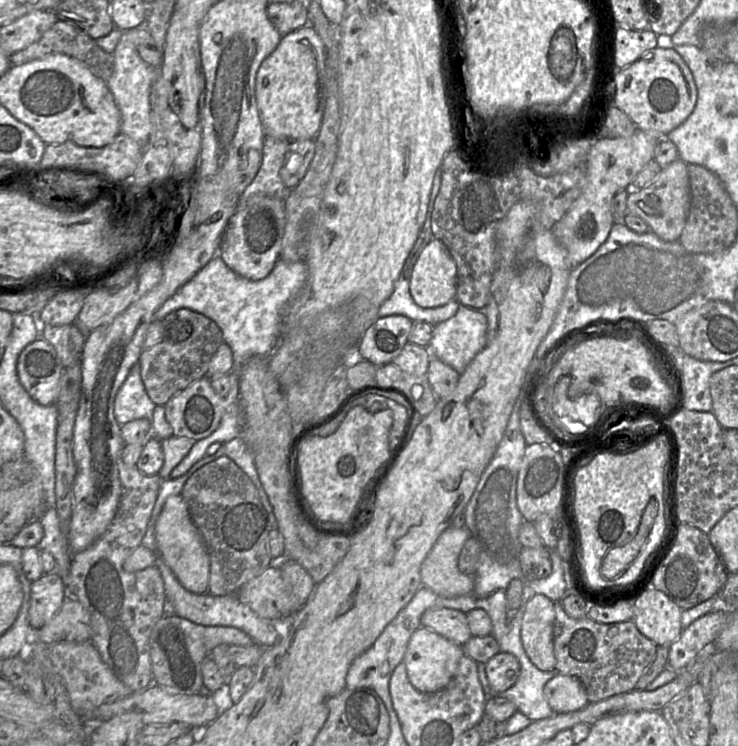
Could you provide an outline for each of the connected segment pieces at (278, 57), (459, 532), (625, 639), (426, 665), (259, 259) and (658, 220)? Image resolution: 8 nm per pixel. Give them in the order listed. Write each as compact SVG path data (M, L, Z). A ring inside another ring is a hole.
M307 24L298 30L282 35L277 48L263 60L257 70L255 98L266 135L288 141L315 138L320 129L325 107L324 46L312 25Z
M449 526L438 537L421 565L422 585L439 596L452 598L470 593L474 577L458 568L459 554L469 538L465 527Z
M554 602L554 607L553 645L556 673L577 678L586 691L589 703L634 690L639 678L654 661L658 646L641 634L633 621L603 624L588 616L574 619L566 614L561 602Z
M421 626L412 634L403 659L408 680L422 693L439 691L453 679L463 654L465 653L462 645L453 643L431 629Z
M253 195L241 201L222 235L218 255L238 275L257 281L266 277L279 258L286 224L283 199Z
M677 158L662 168L652 183L637 192L628 193L627 213L643 219L660 239L667 242L678 241L685 226L690 202L688 165Z

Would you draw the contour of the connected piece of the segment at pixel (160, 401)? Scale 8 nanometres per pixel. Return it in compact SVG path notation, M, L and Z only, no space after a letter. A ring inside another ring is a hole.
M182 308L168 314L162 320L154 320L146 333L138 364L143 384L149 398L156 404L165 406L172 396L186 389L193 382L205 377L211 358L224 342L218 325L203 314Z

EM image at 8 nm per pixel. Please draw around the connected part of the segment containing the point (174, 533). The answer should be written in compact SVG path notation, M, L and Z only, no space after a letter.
M181 494L171 495L165 501L155 523L155 540L157 556L172 570L180 584L192 593L206 593L210 574L208 550Z

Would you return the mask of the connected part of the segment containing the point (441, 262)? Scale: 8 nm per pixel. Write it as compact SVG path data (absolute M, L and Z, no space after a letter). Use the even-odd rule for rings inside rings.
M433 238L412 270L410 294L422 308L434 308L456 299L457 267L448 248Z

